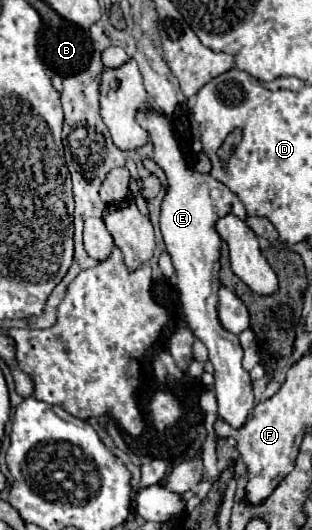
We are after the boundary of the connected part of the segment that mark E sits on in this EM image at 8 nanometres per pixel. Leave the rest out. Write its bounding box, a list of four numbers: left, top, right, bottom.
[138,110,254,428]

